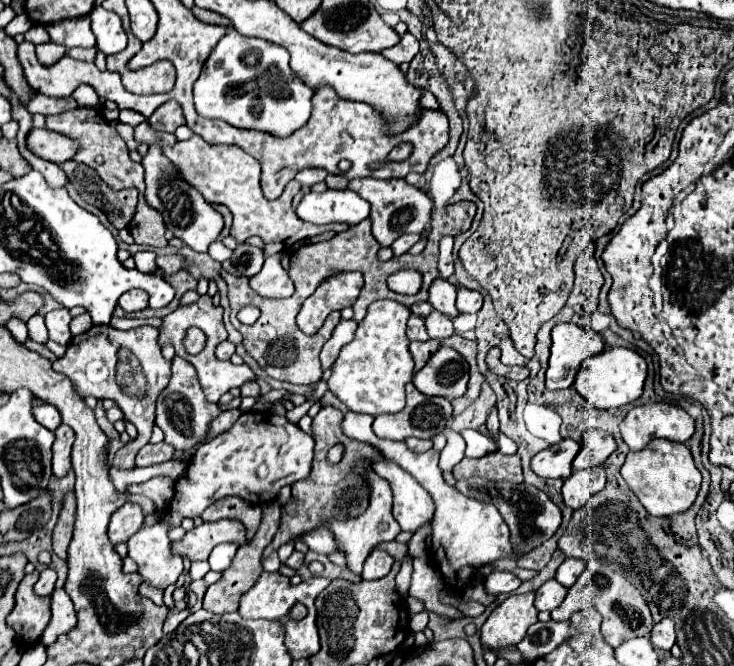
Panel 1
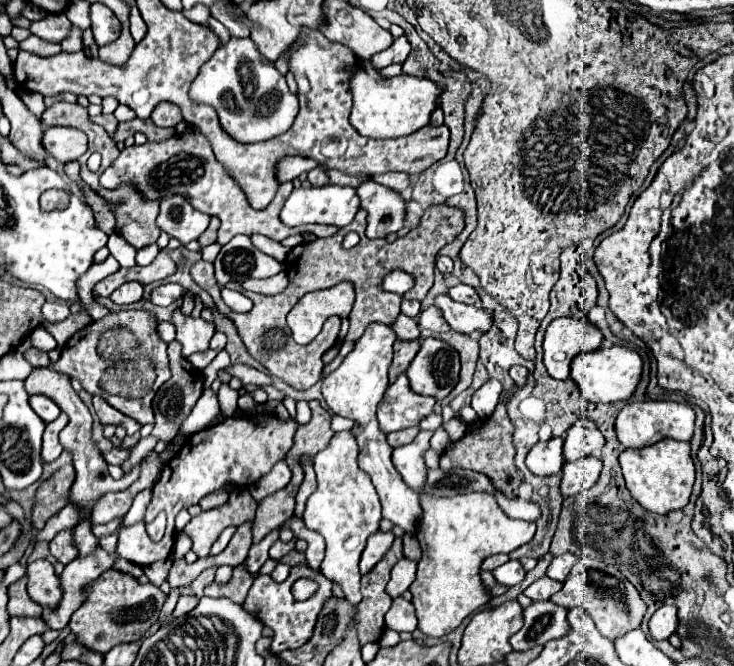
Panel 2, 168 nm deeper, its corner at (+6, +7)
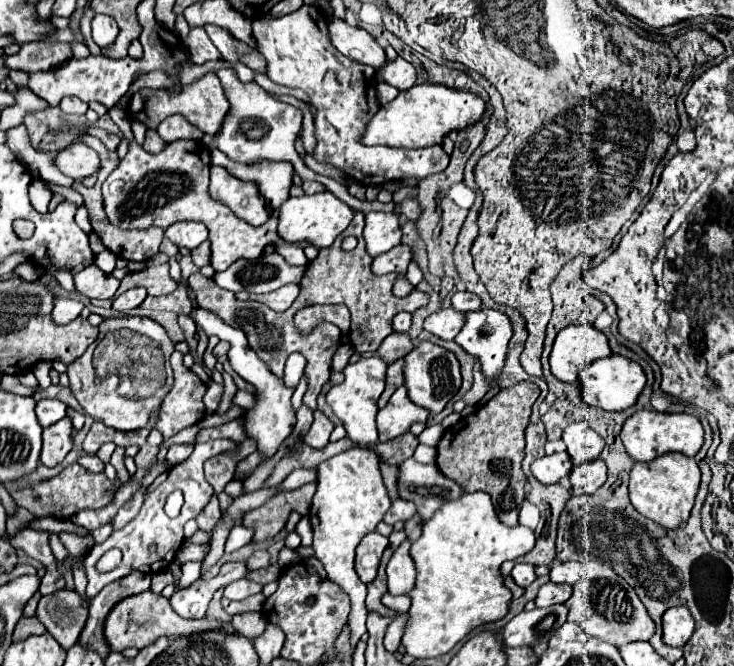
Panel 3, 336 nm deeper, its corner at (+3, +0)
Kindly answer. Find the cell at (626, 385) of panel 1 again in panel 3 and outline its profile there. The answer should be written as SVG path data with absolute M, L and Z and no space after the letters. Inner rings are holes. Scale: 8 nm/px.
M609 355L605 359L593 361L585 371L581 373L583 381L583 401L591 407L599 407L605 411L625 411L631 405L635 405L639 393L645 387L645 373L639 363L623 357L623 355Z

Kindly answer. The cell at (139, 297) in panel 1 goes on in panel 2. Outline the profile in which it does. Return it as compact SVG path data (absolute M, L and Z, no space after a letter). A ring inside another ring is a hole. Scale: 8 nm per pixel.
M126 282L110 294L110 300L116 304L122 304L122 306L134 304L134 302L142 300L142 292L144 292L144 286L140 282Z

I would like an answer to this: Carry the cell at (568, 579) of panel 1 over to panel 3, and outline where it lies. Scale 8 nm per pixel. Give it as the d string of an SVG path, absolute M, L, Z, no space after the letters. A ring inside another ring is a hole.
M577 561L559 563L559 565L555 565L551 569L549 577L551 577L553 583L569 583L569 585L573 585L581 577L581 563L577 563Z

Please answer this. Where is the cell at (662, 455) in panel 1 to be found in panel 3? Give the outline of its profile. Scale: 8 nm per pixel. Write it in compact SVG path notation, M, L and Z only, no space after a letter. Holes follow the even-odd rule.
M665 453L653 461L633 465L629 475L629 499L643 517L653 519L665 529L675 529L689 519L699 489L699 481L701 471L693 457L681 453Z

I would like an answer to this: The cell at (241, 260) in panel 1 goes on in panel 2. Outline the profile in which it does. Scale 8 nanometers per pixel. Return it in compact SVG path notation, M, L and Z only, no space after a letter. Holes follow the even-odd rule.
M234 236L226 246L222 246L214 270L218 284L224 286L228 282L242 284L246 278L270 278L282 270L282 264L256 250L248 236Z

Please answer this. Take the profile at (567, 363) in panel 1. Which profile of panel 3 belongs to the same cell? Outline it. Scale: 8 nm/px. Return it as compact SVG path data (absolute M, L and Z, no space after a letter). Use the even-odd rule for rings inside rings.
M567 325L563 327L553 343L553 351L551 351L551 373L563 381L563 383L575 383L579 379L579 373L593 361L611 355L609 349L609 341L607 337L597 331L593 325Z

